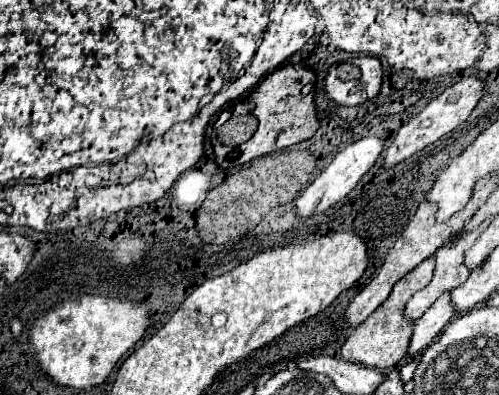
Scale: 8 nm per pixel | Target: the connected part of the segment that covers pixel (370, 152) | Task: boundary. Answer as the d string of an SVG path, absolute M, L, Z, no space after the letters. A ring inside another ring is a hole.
M363 137L363 139L353 141L351 145L347 145L343 151L339 151L335 155L335 159L329 163L329 167L311 185L307 185L301 191L301 195L295 199L299 217L311 217L315 213L321 213L321 211L329 209L337 201L341 201L361 181L361 177L375 167L383 149L385 149L385 139L381 139L381 137Z

